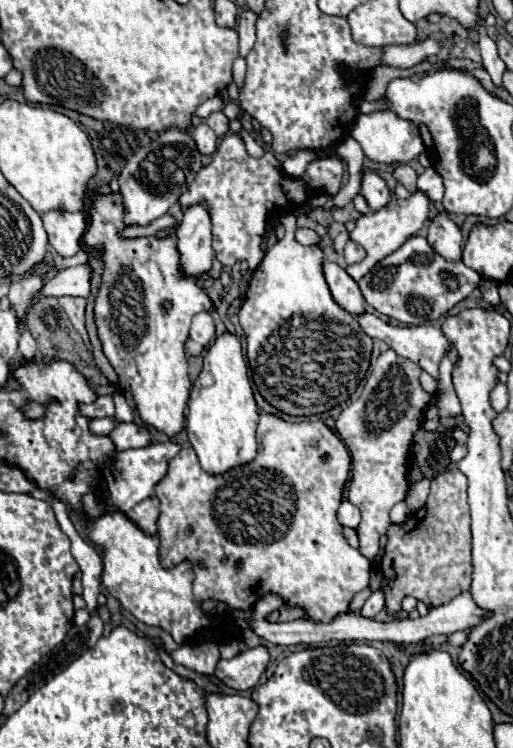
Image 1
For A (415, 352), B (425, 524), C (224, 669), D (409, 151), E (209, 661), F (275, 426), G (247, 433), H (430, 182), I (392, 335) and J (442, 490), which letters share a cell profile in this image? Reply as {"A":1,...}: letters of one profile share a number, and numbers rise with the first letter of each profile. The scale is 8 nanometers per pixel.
{"A":1,"B":2,"C":3,"D":4,"E":5,"F":6,"G":7,"H":8,"I":1,"J":2}

